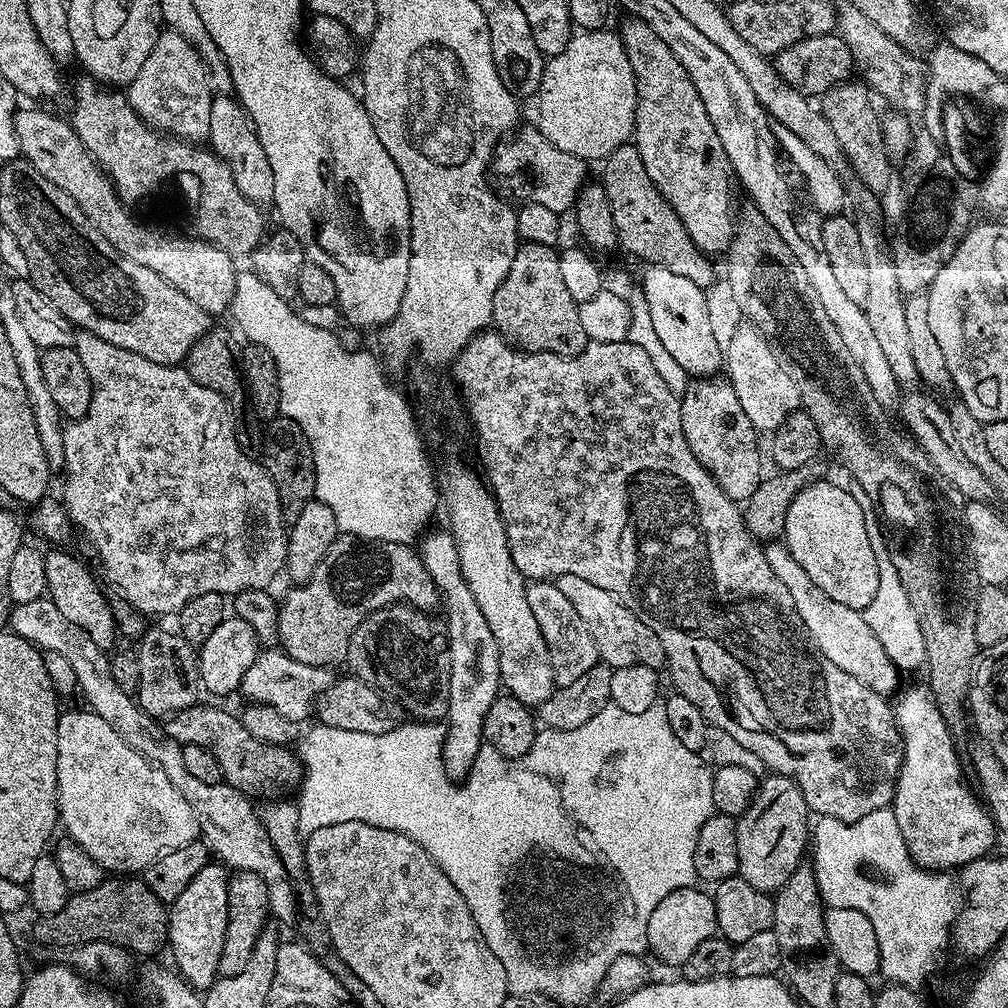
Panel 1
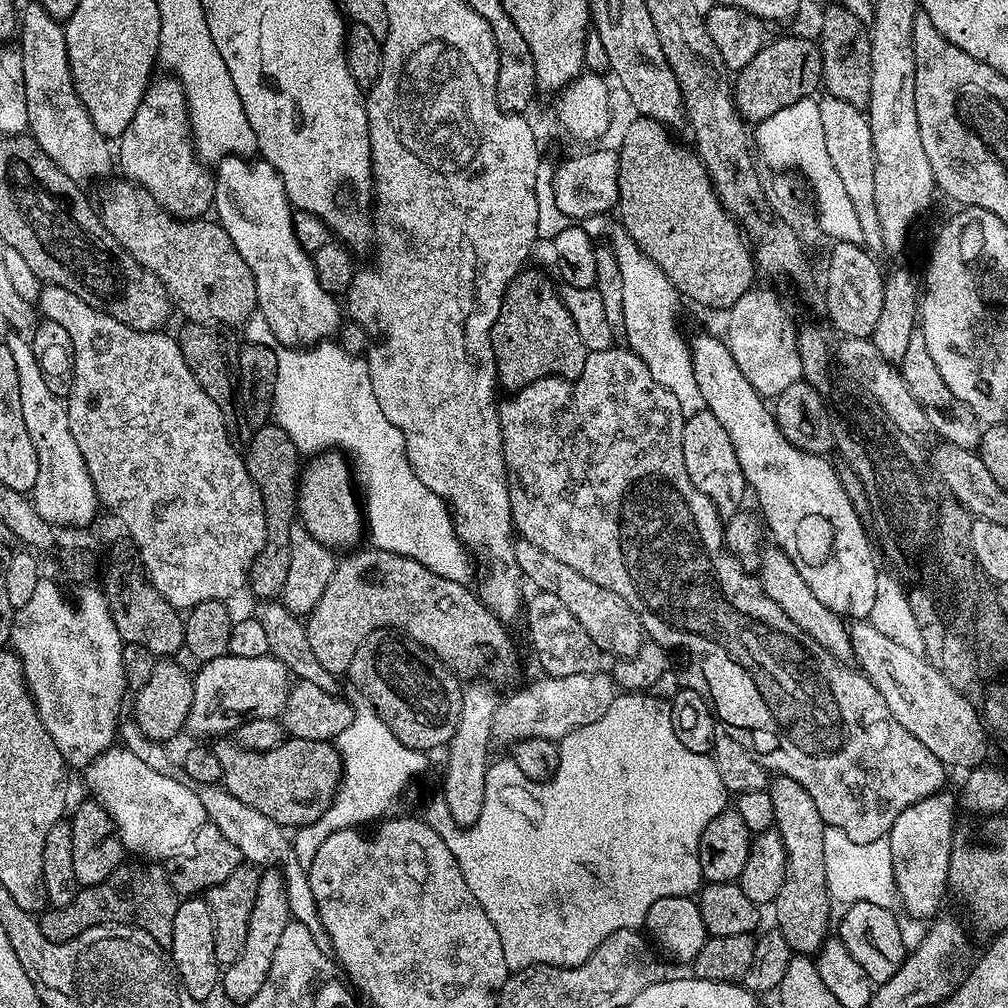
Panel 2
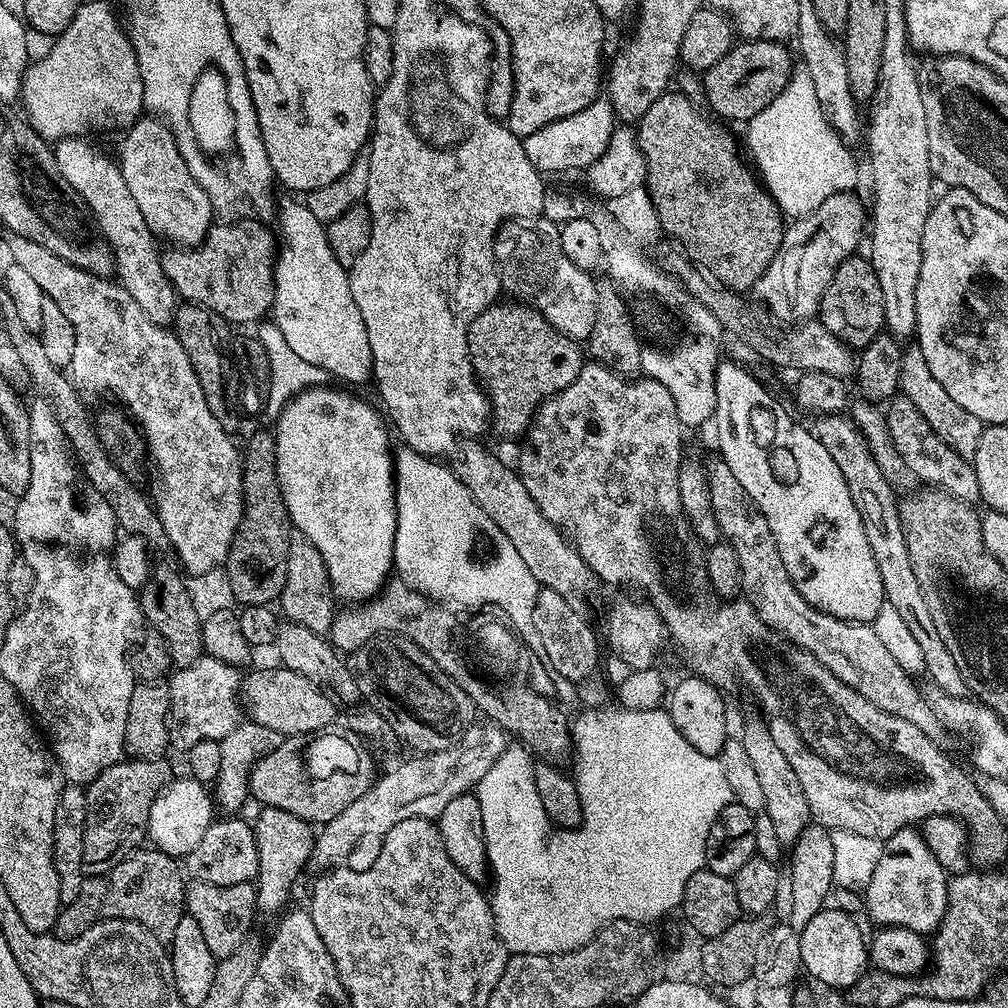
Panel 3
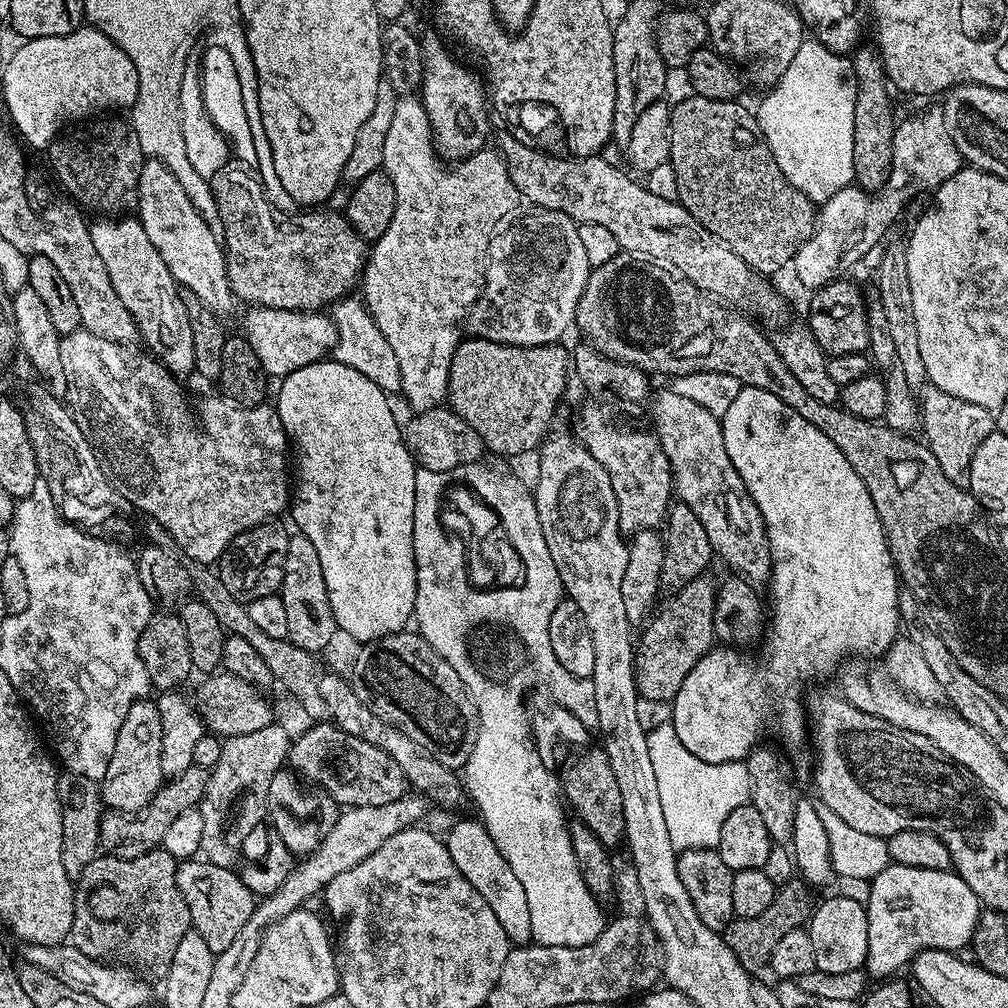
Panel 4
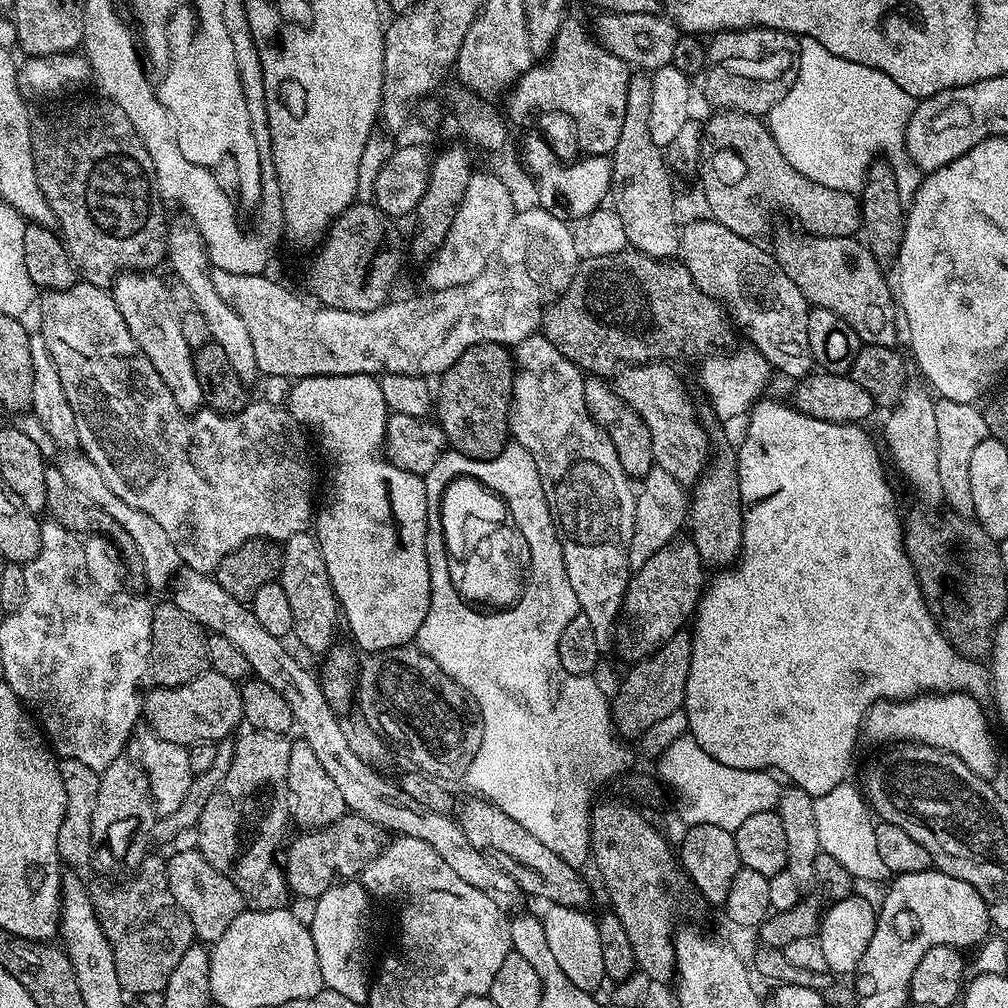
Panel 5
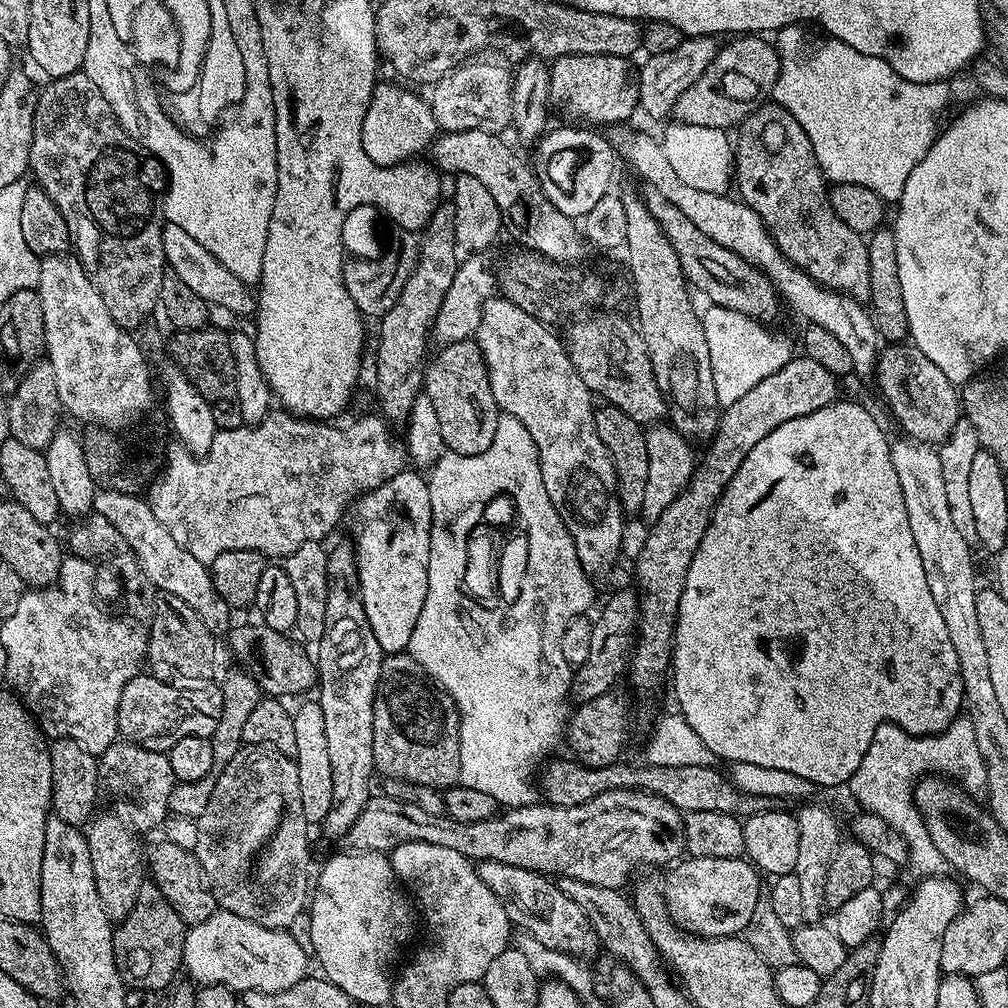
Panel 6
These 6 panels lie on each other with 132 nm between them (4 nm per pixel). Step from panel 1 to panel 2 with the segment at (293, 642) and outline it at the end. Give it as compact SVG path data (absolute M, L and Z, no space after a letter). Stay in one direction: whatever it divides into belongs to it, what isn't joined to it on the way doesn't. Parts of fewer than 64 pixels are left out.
M364 547L349 551L345 555L349 556L337 563L326 591L318 598L318 606L308 613L304 624L314 658L318 658L330 674L343 677L358 646L379 628L409 636L426 651L433 652L449 672L460 678L487 677L493 685L501 686L519 674L520 664L516 661L511 638L473 589L471 592L460 580L442 578L442 574L426 570L426 566L414 562L414 558Z

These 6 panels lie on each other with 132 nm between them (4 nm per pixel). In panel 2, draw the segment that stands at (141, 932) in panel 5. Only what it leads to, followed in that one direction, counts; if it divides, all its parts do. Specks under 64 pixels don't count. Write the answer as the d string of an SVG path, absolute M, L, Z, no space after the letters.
M121 863L102 882L89 888L80 888L67 906L49 907L38 920L42 934L50 938L50 942L61 944L70 942L70 938L78 938L78 934L99 924L129 924L146 930L146 934L150 934L150 938L154 938L161 948L171 949L174 914L181 897L170 886L168 876L159 863L128 863Z

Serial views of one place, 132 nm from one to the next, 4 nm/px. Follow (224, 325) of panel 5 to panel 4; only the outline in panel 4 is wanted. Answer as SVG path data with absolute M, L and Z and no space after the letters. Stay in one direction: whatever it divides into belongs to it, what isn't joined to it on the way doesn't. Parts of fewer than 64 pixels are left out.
M145 159L140 184L136 187L136 199L138 209L140 208L138 219L140 225L146 230L146 238L150 238L150 242L154 242L154 250L162 254L162 262L166 262L166 270L170 270L177 285L186 290L194 290L194 294L198 294L198 298L202 298L202 302L214 313L225 314L224 312L230 311L232 304L234 305L234 297L228 281L228 262L224 259L224 245L221 237L212 233L206 218L202 218L194 202L190 202L190 194L182 190L182 182L174 178L174 174L161 160Z

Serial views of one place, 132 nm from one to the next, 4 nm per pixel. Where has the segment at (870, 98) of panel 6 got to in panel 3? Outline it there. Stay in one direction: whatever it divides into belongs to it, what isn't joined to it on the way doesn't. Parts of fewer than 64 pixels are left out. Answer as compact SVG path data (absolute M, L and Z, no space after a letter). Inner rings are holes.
M793 71L788 87L756 116L756 133L748 140L763 185L788 218L808 216L826 198L855 189L852 187L856 184L856 160L848 149L851 147L834 131L823 112L800 112L799 104L811 105L815 98L814 82L808 71ZM815 124L816 129L811 132Z

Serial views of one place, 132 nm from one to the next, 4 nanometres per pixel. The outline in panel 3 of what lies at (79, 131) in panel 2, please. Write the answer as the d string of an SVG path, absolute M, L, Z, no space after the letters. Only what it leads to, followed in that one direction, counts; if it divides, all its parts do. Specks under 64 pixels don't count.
M84 138L59 141L54 148L58 170L62 170L62 178L74 186L76 195L87 204L97 228L108 240L119 283L123 284L130 298L142 306L142 314L146 314L150 322L161 326L171 325L176 315L178 297L162 270L162 252L159 247L156 249L157 237L148 229L146 218L142 218L142 210L138 210L138 202L134 202L131 196L126 178L122 178L119 163L88 142Z

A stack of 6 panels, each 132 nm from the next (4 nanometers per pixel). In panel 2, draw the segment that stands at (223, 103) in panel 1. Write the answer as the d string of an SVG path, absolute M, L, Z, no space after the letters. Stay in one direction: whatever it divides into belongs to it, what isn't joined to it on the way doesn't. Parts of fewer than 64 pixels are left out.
M228 156L219 161L214 168L216 181L216 199L214 201L215 219L224 227L230 240L242 254L246 266L250 266L254 286L256 287L256 307L258 314L270 326L276 344L287 348L311 346L321 342L328 342L340 328L342 320L342 304L335 295L327 292L318 282L316 267L312 257L298 242L293 224L294 209L286 190L282 186L282 178L270 162L262 158L245 158L242 156Z

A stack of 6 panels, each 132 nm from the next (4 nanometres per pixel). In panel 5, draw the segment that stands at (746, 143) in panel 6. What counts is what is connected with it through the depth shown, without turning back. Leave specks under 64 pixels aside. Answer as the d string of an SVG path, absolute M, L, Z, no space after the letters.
M803 230L795 231L777 234L774 255L782 270L786 270L786 278L802 290L809 305L834 310L858 334L861 345L896 348L898 300L874 254L851 236L813 236Z

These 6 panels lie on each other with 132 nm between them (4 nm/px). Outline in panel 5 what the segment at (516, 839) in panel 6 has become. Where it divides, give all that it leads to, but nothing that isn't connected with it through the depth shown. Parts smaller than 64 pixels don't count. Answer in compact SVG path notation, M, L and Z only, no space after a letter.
M346 814L325 828L314 828L301 831L287 845L282 856L284 877L288 883L288 891L293 897L301 896L307 902L314 902L330 886L337 883L338 878L356 878L364 871L364 867L384 848L386 833L361 816Z

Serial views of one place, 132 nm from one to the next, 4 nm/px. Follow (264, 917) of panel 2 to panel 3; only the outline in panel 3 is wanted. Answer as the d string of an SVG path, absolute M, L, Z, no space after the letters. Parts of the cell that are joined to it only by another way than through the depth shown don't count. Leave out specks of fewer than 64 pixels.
M261 807L260 817L254 820L254 831L256 834L256 845L258 846L258 874L254 881L256 889L256 910L257 913L276 912L292 894L292 887L296 879L304 872L304 867L309 867L312 859L312 845L314 843L314 828L302 818L290 814L286 810L277 808Z

